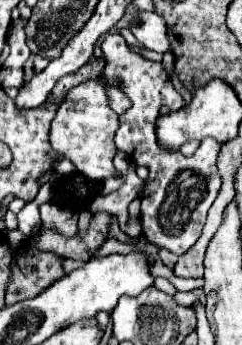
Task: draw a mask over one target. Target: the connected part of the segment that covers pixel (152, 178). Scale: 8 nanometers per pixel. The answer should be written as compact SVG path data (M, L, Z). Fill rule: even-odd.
M121 34L105 36L101 48L105 52L103 80L109 84L121 84L121 90L133 102L133 106L123 116L119 116L115 144L119 150L125 150L129 158L133 158L137 164L149 168L149 178L145 180L141 194L143 236L149 242L181 256L201 236L207 212L219 194L221 176L215 166L215 160L221 150L221 144L213 138L205 138L201 140L195 154L189 158L181 152L169 152L159 148L155 140L155 118L159 116L159 108L165 104L169 106L169 110L179 110L185 106L185 100L173 88L169 74L163 70L163 64L151 62L141 54L129 52Z

